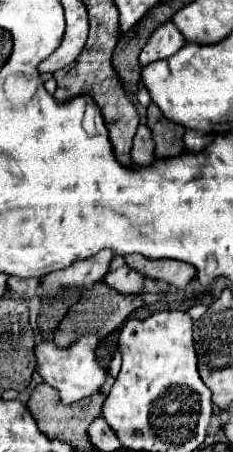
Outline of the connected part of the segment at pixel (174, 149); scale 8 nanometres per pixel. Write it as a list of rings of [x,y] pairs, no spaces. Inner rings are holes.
[[[150,102],[148,106],[148,126],[152,130],[152,138],[156,142],[156,156],[170,158],[184,152],[184,128],[180,124],[170,122],[160,114],[158,106]]]

